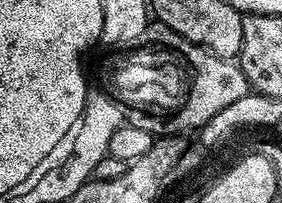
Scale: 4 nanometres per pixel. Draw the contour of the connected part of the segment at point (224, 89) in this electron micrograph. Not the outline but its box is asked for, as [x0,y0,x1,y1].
[127,19,250,138]

